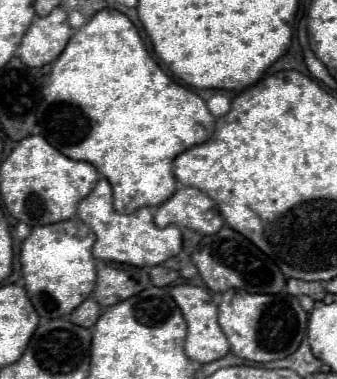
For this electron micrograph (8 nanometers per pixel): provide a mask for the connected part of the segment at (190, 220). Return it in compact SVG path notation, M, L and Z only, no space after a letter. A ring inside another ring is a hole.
M180 188L172 198L156 208L154 222L158 226L180 226L200 234L216 234L224 224L214 202L196 188Z

